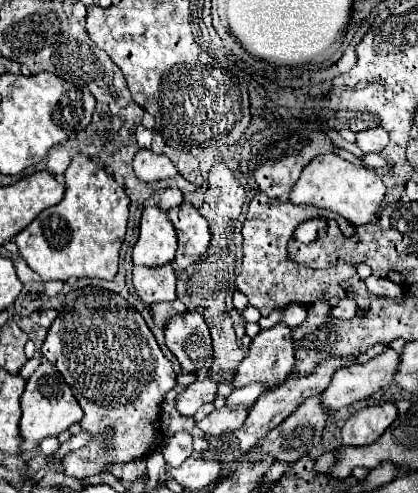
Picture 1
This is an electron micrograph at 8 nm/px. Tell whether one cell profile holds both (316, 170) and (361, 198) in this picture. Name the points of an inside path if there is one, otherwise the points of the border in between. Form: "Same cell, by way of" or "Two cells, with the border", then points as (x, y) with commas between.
Same cell, by way of (339, 184)

